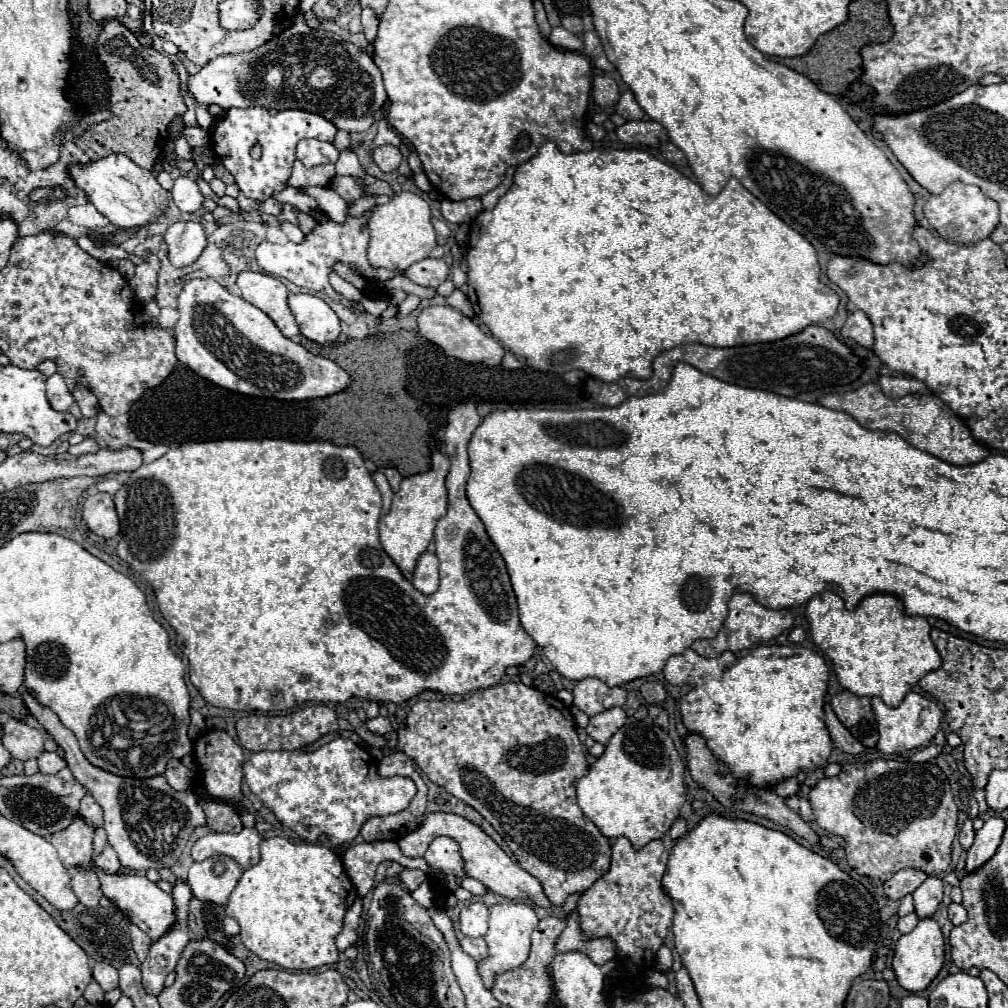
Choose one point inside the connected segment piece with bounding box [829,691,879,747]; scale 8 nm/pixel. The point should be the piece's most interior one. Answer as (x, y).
(854, 712)

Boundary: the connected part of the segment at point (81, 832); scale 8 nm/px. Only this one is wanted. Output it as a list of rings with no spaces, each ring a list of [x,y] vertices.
[[[81,817],[73,819],[73,823],[61,831],[61,835],[53,835],[49,841],[59,851],[59,857],[67,869],[83,867],[91,861],[93,827],[89,827]]]

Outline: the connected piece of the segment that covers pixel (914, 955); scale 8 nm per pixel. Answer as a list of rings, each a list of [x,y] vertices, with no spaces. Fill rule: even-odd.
[[[921,919],[917,927],[911,933],[901,935],[901,939],[895,945],[895,955],[893,955],[895,979],[905,991],[919,993],[927,989],[927,985],[937,977],[937,973],[943,967],[943,959],[945,959],[945,943],[939,925],[933,919]]]

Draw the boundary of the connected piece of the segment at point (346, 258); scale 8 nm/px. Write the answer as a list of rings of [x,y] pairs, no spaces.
[[[365,213],[363,217],[359,219],[353,219],[353,217],[347,217],[347,223],[345,225],[339,225],[335,223],[333,219],[325,219],[321,223],[317,223],[317,229],[313,233],[309,233],[305,237],[303,243],[295,245],[295,243],[287,243],[287,245],[275,245],[275,243],[261,243],[255,251],[257,255],[257,263],[259,267],[265,271],[265,273],[271,273],[271,275],[279,275],[279,277],[285,277],[289,279],[291,283],[295,283],[297,287],[301,289],[309,289],[309,291],[321,291],[321,293],[327,293],[331,299],[341,299],[341,295],[337,295],[331,285],[327,283],[327,273],[333,271],[333,265],[337,261],[343,261],[347,265],[351,265],[357,273],[365,273],[369,277],[379,277],[381,281],[383,279],[389,279],[395,275],[395,271],[385,271],[385,269],[373,269],[369,267],[367,263],[367,243],[369,243],[369,233],[365,231],[365,223],[369,219],[369,213]]]

